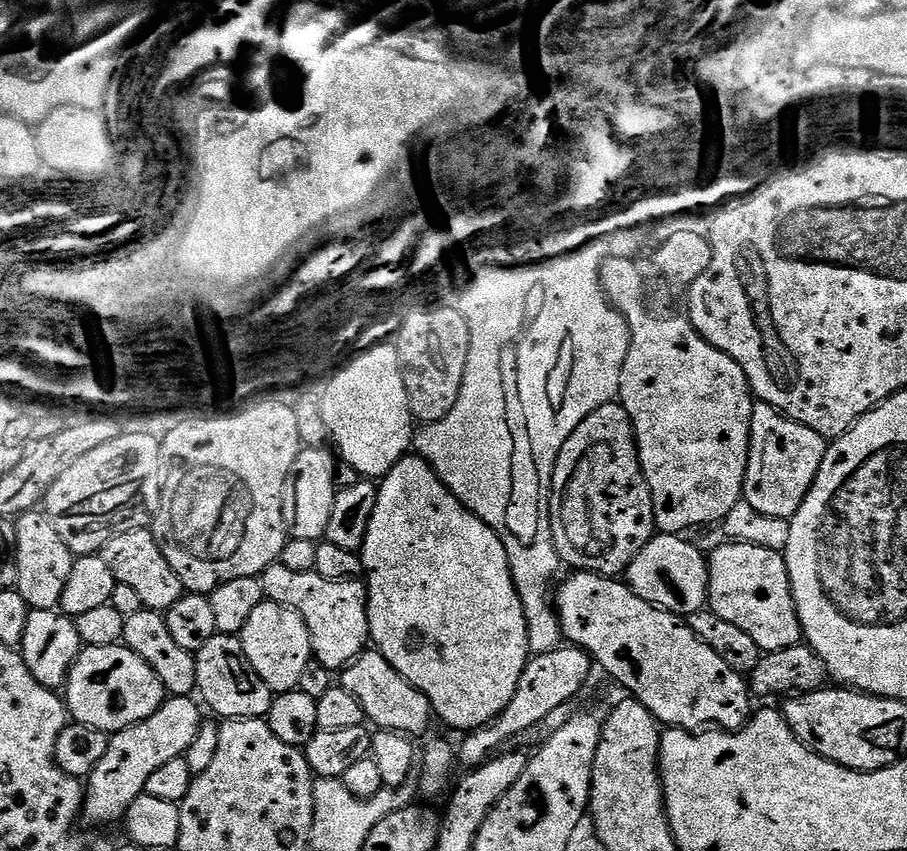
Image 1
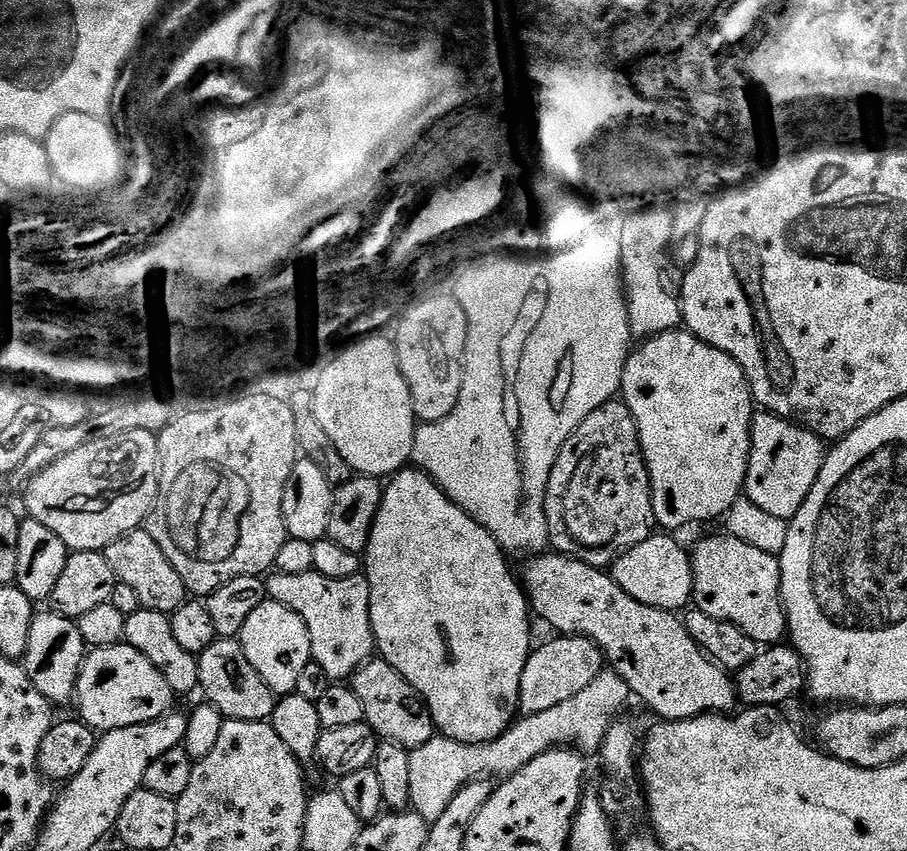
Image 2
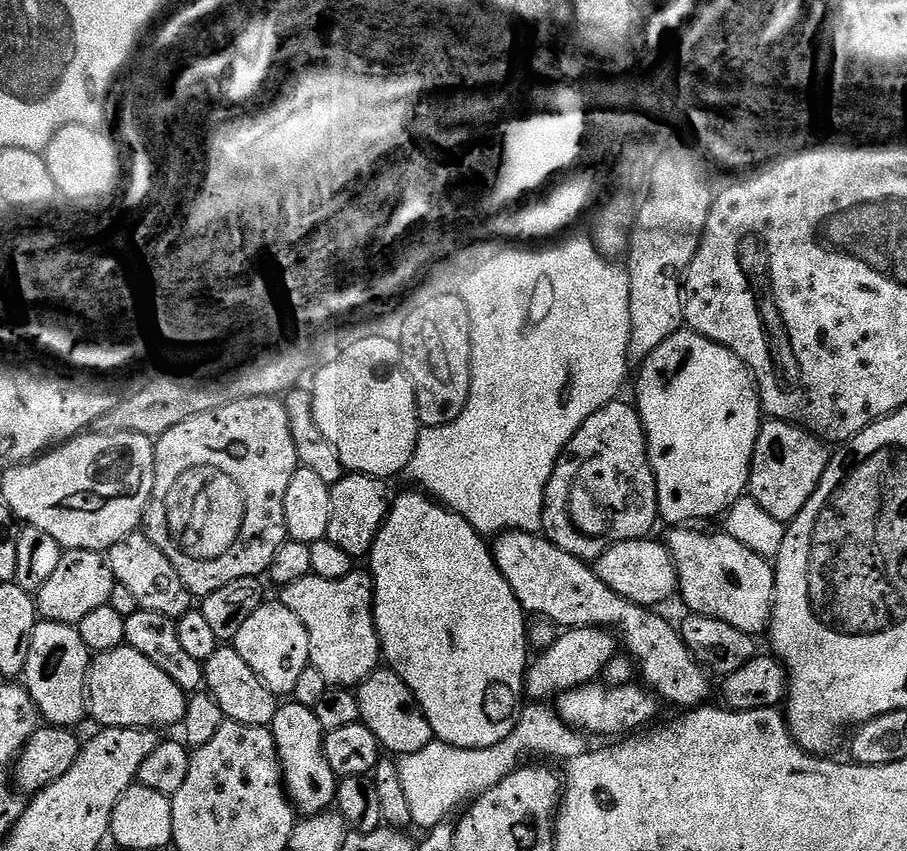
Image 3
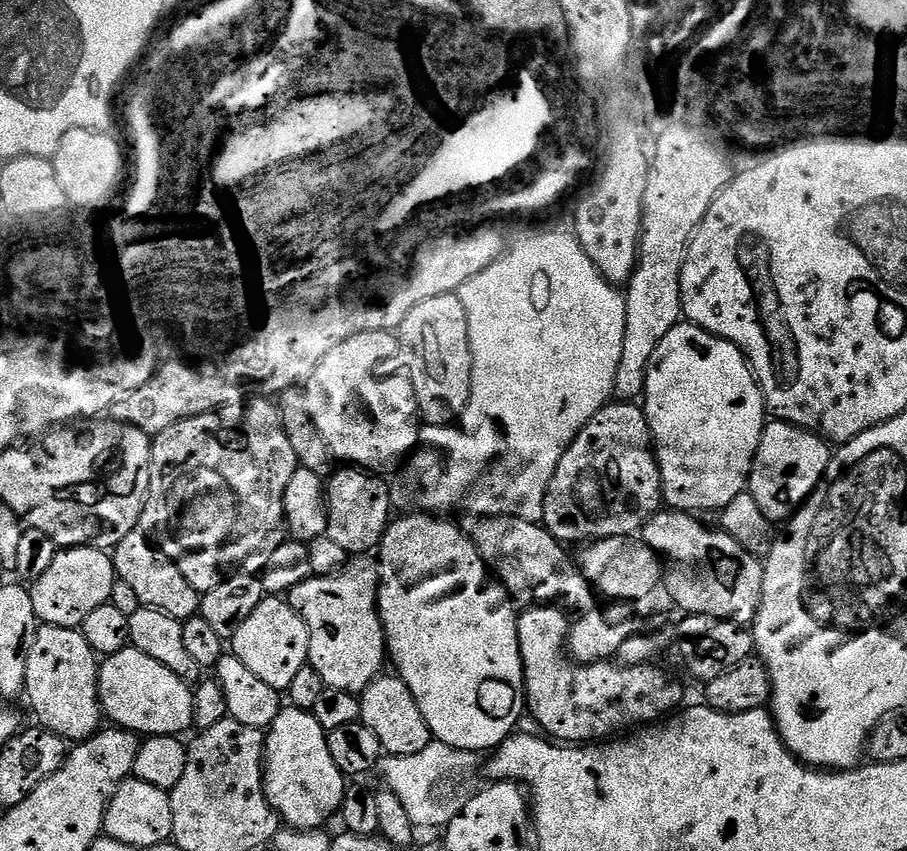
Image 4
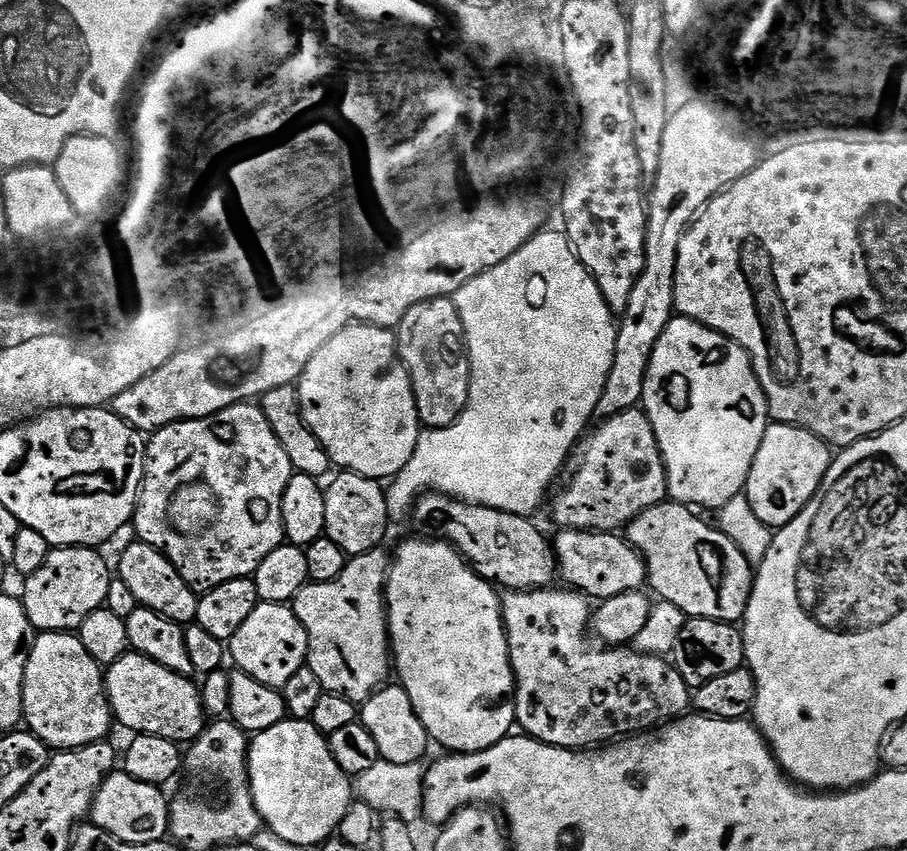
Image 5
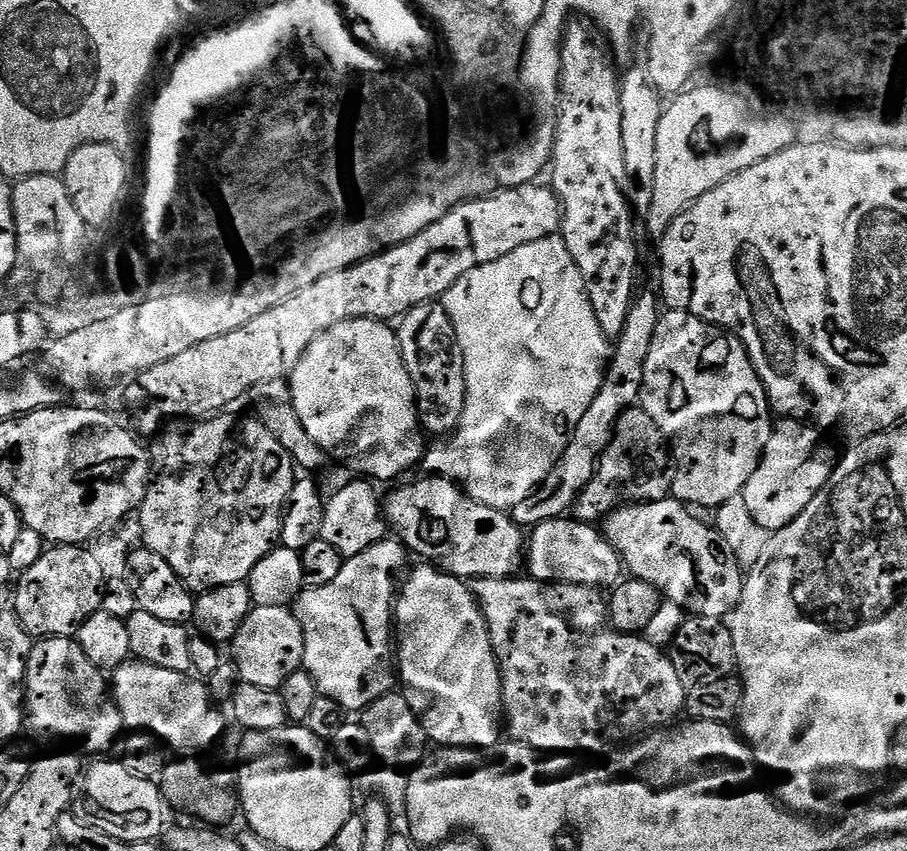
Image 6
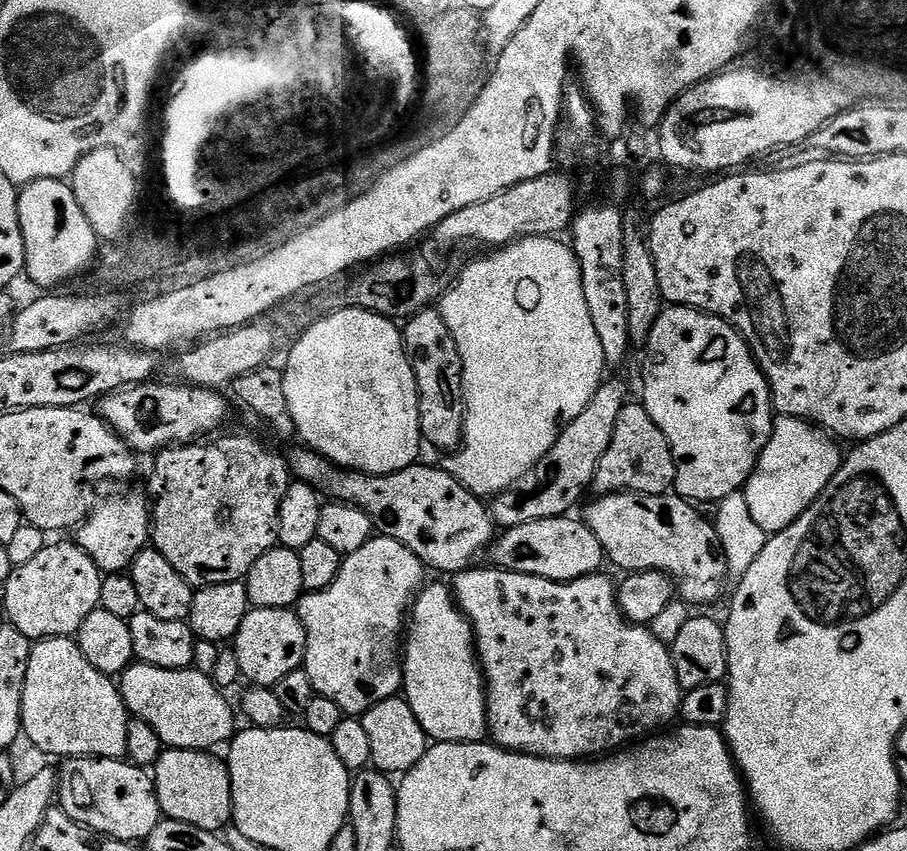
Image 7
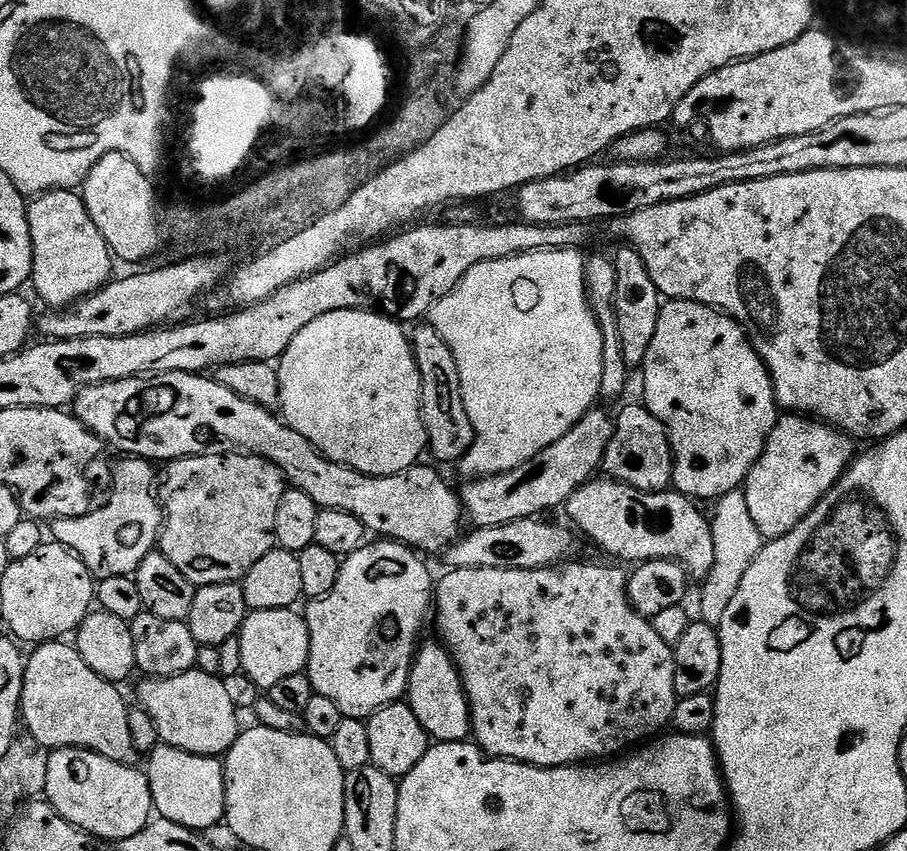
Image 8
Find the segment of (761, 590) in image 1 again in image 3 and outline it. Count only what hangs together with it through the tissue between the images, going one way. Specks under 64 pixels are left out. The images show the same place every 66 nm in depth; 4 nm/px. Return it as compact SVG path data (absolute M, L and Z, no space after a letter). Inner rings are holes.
M676 526L666 537L668 553L676 567L679 599L684 599L689 613L698 616L718 618L746 635L753 638L759 637L759 632L769 627L772 619L772 599L776 593L776 569L770 563L769 557L754 554L754 550L746 550L742 542L734 542L726 534L711 536L708 532L695 532L692 526Z

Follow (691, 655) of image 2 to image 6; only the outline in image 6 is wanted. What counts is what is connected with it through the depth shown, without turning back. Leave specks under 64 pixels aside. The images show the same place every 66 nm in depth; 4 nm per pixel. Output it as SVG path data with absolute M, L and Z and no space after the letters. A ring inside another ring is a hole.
M421 475L421 480L412 480L401 488L396 488L382 500L384 519L387 527L392 528L401 544L409 553L417 552L420 558L431 562L441 572L449 572L465 582L475 582L486 578L507 580L521 571L526 560L526 532L512 519L507 511L486 506L470 498L460 485L444 476Z

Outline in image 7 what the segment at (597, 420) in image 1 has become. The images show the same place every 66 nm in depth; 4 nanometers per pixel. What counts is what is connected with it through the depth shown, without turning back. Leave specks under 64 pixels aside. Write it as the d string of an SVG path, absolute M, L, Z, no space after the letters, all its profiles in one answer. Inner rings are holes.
M643 403L625 404L622 414L618 414L618 426L602 462L598 462L592 488L601 496L612 492L639 492L642 496L662 496L671 493L676 486L676 459L668 445L666 434L658 430L654 418L644 408Z

